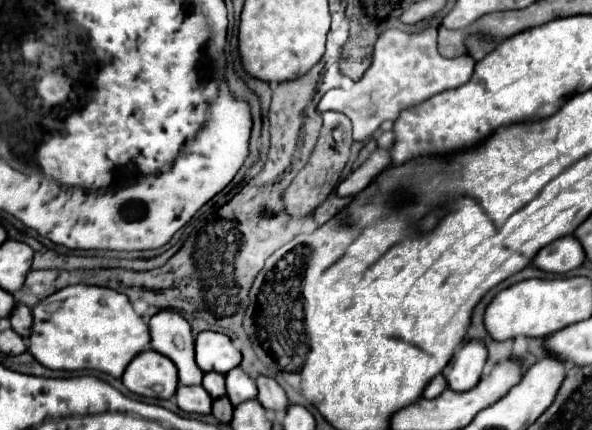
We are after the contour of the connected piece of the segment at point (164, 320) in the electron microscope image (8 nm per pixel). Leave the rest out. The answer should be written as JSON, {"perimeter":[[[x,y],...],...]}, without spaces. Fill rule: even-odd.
{"perimeter":[[[160,310],[150,318],[150,346],[168,356],[176,368],[180,384],[202,384],[204,372],[194,360],[194,336],[186,318],[176,310]]]}

